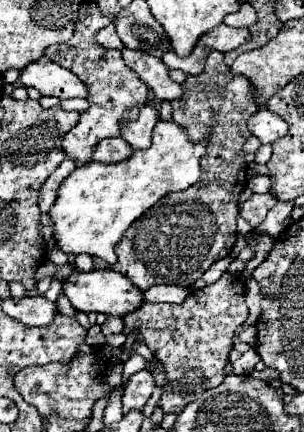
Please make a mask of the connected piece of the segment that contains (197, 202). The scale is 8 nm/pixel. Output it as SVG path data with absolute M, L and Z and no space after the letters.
M213 51L207 57L207 65L201 75L189 75L183 83L183 95L177 101L171 101L173 107L173 121L183 125L189 133L191 141L199 141L209 135L207 141L207 153L201 157L201 179L195 187L189 187L179 193L169 193L153 209L145 211L133 225L125 231L125 237L117 243L117 263L109 265L101 261L99 257L93 257L95 269L111 269L117 273L123 273L131 279L135 287L141 291L147 291L153 285L165 283L165 285L177 285L177 287L191 287L215 261L225 259L233 243L237 239L237 211L239 211L239 195L247 187L247 161L243 157L243 143L249 139L251 133L245 133L245 123L253 113L259 111L253 95L253 85L245 77L237 77L229 73L229 67L223 63L223 55L219 51Z

